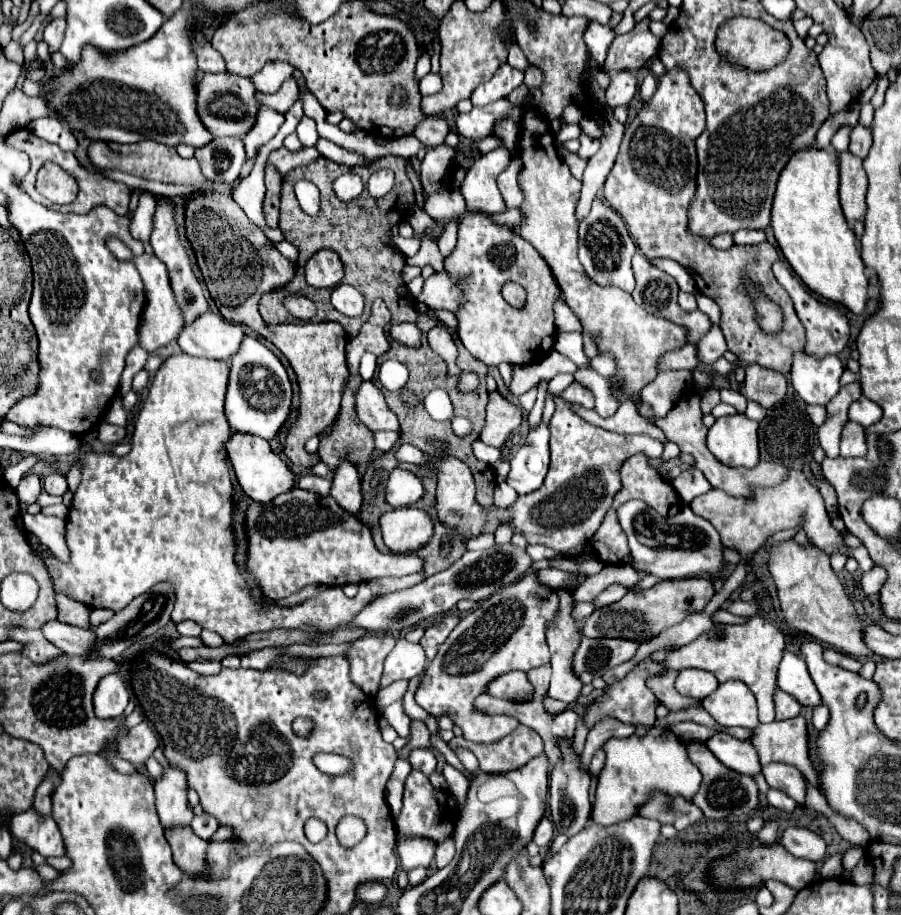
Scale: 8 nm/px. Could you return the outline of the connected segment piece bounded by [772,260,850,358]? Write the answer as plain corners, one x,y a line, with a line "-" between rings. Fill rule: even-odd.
778,260
772,266
772,272
774,272
776,280
790,294
790,298
794,302
794,308
796,308
796,314
806,328
806,344
802,348
804,354
814,356
814,358
826,358
830,354
840,354
848,346
848,340
850,340
850,322
848,322
844,310
840,306
836,306
834,302
826,302
826,300
820,300
820,298
812,296
808,292
808,288
804,286
804,282
790,270
790,266
784,260

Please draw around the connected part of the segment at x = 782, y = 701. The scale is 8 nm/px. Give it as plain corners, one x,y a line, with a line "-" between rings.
776,688
774,692
774,704
776,704
776,720
788,720
794,718
800,712
800,704
790,694

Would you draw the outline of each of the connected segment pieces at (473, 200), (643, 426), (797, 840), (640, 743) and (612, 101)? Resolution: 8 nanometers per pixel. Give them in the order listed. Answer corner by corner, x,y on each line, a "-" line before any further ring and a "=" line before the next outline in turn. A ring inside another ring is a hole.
496,148
484,154
466,174
460,184
460,194
466,200
470,212
504,212
506,202
496,186
496,178
510,164
510,152
=
624,400
624,402
620,404
618,412
616,412
612,418
602,418
602,416
598,416
594,410
588,410
588,408
584,408
584,406
576,404
576,402
572,402
570,408
572,408
578,416
582,416
586,422
590,422
590,424
594,424
594,426
600,426
600,428
604,428
604,430
612,430
612,432
616,432
616,434
648,434
648,436
652,436
654,440
660,440
662,444
668,442
668,440
666,440
666,434
664,434
660,428
656,428
654,424
646,422
646,420
638,414
636,408
634,408
634,402
630,402
630,400
=
788,828
782,832
782,844
786,850
798,858
812,860
812,862
822,862
826,858
826,842
806,830
806,828
=
652,728
644,738
610,738
604,742
602,750
606,752
606,764
600,772
590,816
590,820
598,826
612,826
616,822
628,820
654,790
668,792
670,796
680,794
690,800
700,786
700,770
688,760
684,742
668,728
=
616,72
610,80
610,86
606,88
606,102
610,108
626,106
634,98
636,90
638,82
632,72

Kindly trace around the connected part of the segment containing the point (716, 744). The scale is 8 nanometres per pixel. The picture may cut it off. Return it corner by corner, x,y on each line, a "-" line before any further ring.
716,732
704,744
724,766
734,768
736,772
744,772
748,776
760,772
760,762
750,742
738,740
726,732

